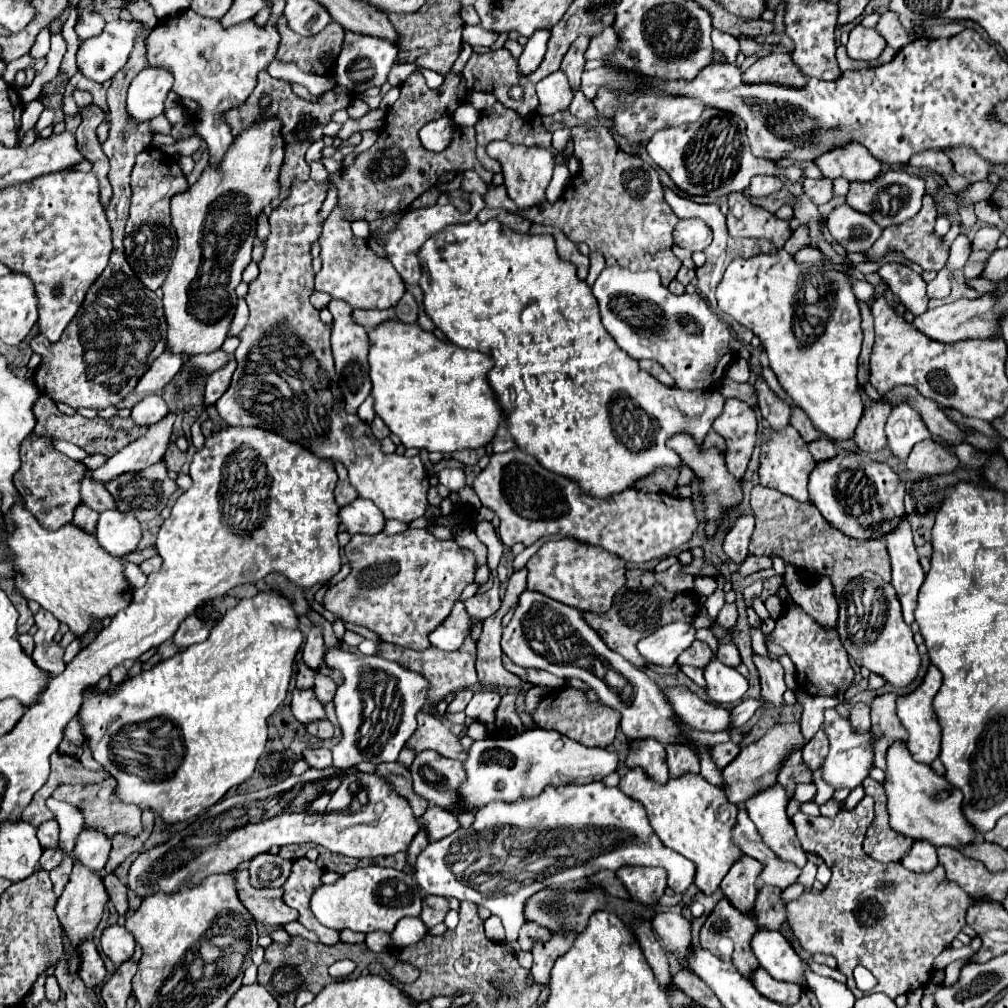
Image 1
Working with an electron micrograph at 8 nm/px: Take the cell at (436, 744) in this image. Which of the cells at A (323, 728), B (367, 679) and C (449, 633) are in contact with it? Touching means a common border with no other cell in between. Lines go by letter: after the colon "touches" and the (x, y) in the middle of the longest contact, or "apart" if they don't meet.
A: apart
B: touches (415, 728)
C: apart

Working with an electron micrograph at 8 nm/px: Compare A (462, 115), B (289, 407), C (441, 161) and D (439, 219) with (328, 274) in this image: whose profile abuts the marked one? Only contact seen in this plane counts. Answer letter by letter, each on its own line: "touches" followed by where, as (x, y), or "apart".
A: apart
B: touches (321, 232)
C: touches (343, 214)
D: touches (396, 271)

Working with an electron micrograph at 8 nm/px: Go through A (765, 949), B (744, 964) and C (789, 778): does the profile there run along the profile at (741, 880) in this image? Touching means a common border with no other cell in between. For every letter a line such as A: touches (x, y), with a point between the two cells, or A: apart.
A: apart
B: touches (735, 907)
C: apart

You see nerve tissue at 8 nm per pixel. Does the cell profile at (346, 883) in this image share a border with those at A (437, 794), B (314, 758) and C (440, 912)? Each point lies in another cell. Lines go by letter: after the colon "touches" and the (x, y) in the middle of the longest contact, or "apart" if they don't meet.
A: apart
B: apart
C: touches (421, 906)

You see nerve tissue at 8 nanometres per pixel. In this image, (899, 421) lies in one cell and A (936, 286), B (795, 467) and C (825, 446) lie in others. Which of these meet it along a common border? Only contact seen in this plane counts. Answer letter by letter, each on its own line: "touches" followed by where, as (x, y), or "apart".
A: apart
B: apart
C: apart

